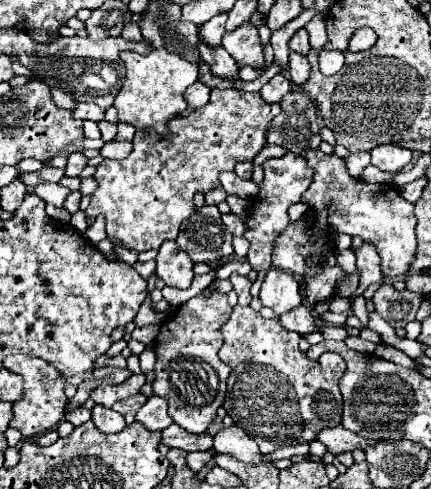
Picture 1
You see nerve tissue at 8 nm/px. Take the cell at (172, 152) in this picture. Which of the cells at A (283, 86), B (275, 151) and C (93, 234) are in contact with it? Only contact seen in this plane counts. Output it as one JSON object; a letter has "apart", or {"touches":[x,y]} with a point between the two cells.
{"A":{"touches":[267,100]},"B":{"touches":[258,151]},"C":{"touches":[105,223]}}

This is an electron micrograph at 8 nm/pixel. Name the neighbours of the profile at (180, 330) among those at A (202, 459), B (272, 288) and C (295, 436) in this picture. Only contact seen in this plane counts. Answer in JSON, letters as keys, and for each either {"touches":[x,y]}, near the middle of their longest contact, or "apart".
{"A":"apart","B":"apart","C":{"touches":[221,359]}}

